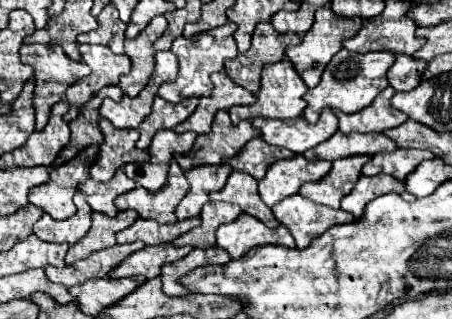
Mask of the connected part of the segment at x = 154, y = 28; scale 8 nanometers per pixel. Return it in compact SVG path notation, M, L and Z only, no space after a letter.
M154 17L148 27L134 39L126 39L124 43L124 53L132 59L132 69L128 75L124 75L118 83L118 87L130 95L136 97L146 83L150 81L152 73L154 73L154 41L164 33L166 29L166 17Z

